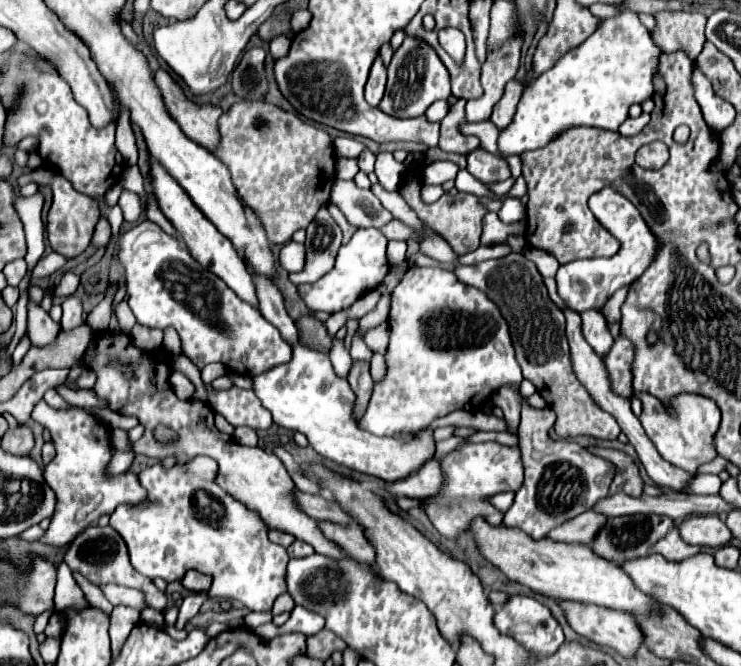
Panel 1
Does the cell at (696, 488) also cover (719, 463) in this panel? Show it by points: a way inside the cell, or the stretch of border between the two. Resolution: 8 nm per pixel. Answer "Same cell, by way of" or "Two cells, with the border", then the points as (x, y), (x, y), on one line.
Two cells, with the border (696, 474), (709, 473), (717, 475)

